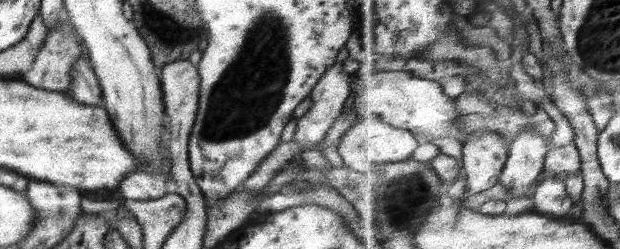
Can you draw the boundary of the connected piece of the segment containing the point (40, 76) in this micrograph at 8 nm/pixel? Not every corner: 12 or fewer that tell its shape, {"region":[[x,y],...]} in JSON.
{"region":[[65,16],[21,80],[68,94],[83,40]]}

